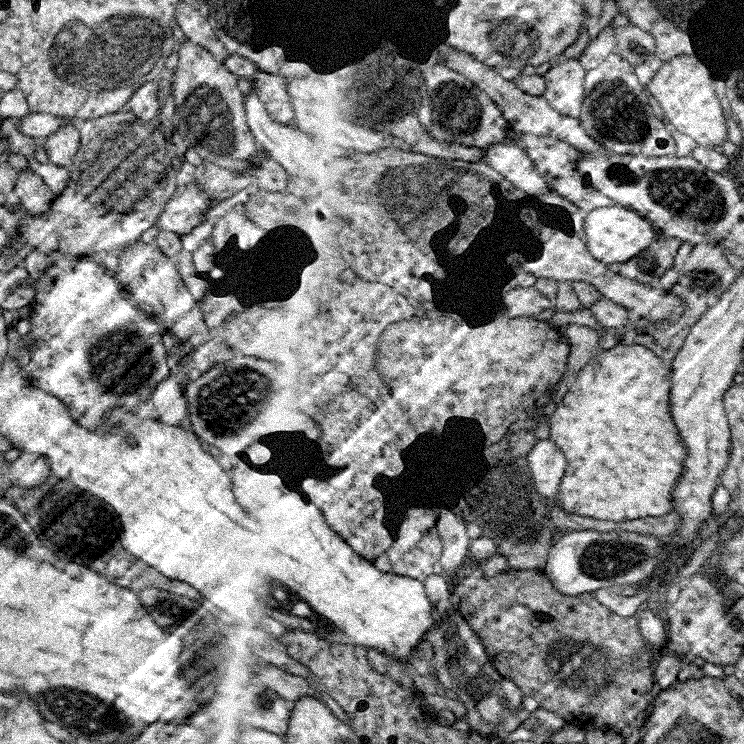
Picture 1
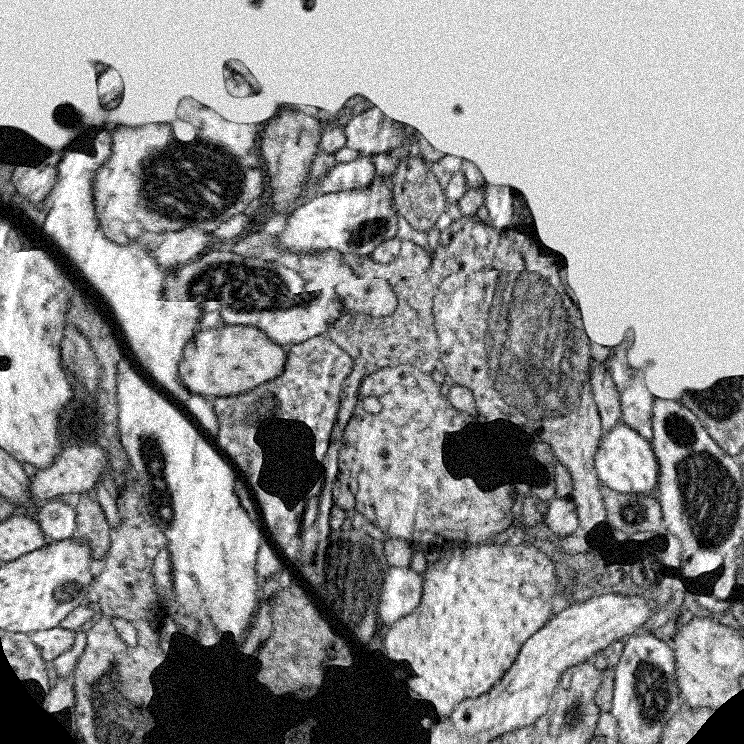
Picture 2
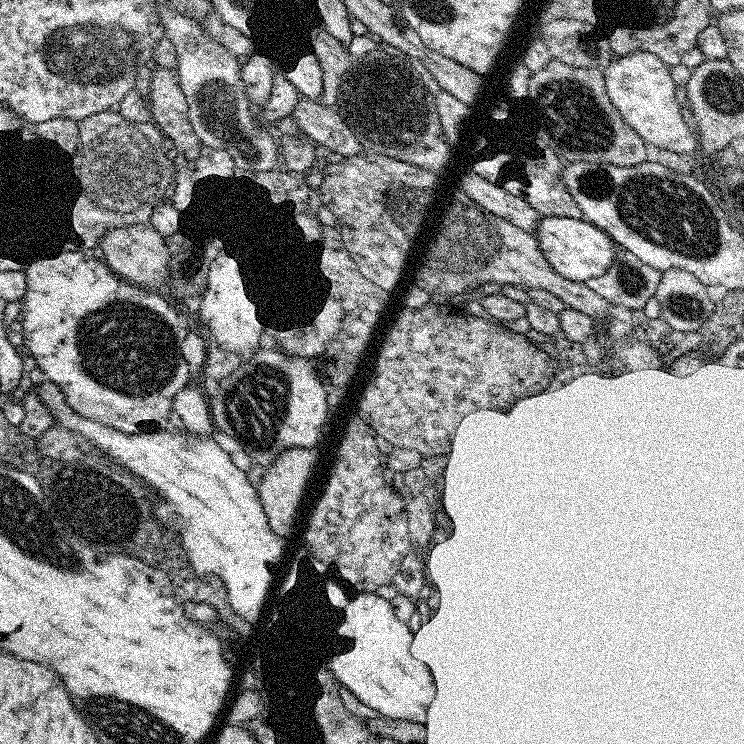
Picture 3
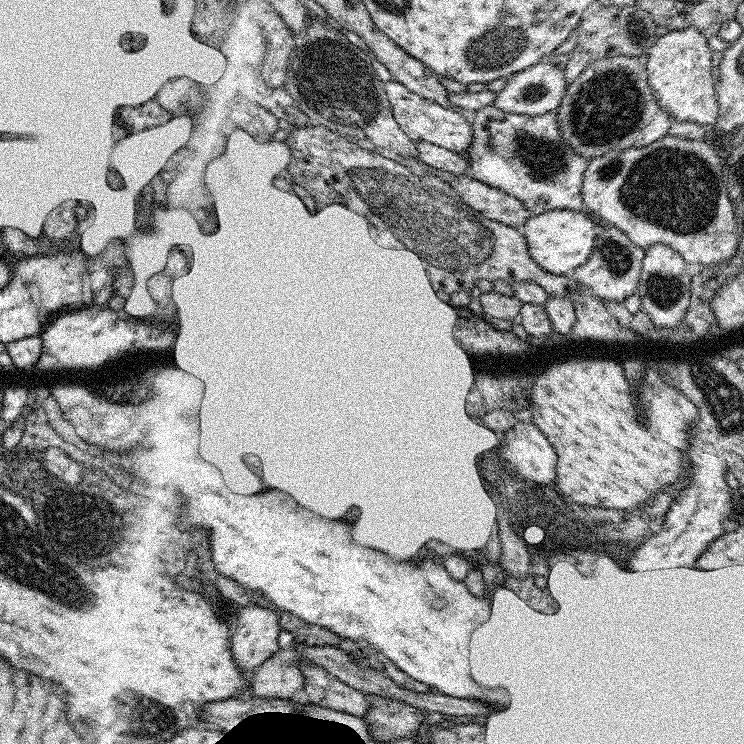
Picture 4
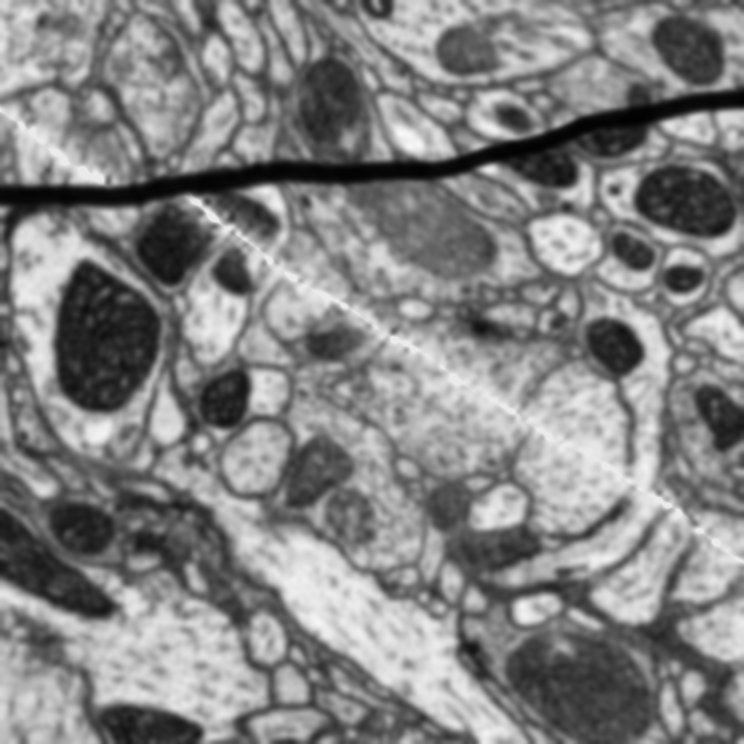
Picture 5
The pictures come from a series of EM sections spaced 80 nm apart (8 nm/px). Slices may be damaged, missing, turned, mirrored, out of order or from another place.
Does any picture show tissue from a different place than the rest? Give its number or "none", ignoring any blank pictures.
none

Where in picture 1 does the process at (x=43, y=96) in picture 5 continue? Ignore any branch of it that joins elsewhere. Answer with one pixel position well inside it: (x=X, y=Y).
(x=61, y=147)

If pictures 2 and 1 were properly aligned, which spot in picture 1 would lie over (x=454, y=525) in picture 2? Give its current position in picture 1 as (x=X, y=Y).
(x=532, y=390)

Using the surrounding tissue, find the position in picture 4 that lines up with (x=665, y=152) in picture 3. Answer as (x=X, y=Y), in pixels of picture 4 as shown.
(x=692, y=123)

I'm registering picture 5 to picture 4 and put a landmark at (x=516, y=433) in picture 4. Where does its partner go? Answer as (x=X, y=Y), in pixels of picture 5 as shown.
(x=501, y=488)

